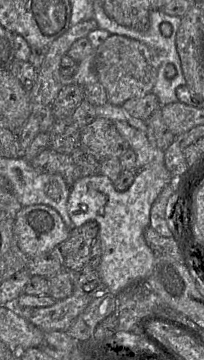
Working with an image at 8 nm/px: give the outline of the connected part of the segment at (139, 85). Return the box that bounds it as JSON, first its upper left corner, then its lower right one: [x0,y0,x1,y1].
[94,34,161,106]

